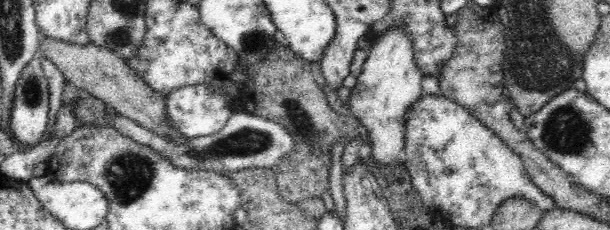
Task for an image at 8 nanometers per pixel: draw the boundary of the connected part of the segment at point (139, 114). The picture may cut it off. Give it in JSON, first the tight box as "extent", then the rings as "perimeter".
{"extent":[38,37,190,144],"perimeter":[[[44,37],[40,41],[38,51],[38,54],[55,63],[65,80],[78,89],[88,90],[90,94],[104,101],[118,114],[136,121],[141,127],[156,133],[157,136],[164,137],[169,142],[175,142],[175,144],[190,142],[186,134],[170,123],[166,111],[166,95],[162,91],[152,90],[147,85],[146,79],[136,74],[120,54],[96,46],[92,41],[87,45],[73,45],[70,42],[57,41],[50,37]]]}

